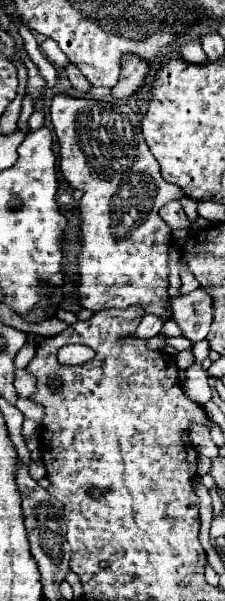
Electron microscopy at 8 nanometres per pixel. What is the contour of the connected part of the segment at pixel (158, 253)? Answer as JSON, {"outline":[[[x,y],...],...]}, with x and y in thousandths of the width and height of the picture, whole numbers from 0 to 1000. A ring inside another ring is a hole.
{"outline":[[[240,158],[231,175],[222,175],[222,198],[240,208],[240,221],[258,225],[258,238],[267,238],[267,285],[284,291],[284,298],[302,301],[302,308],[320,314],[356,314],[373,318],[373,328],[356,331],[356,368],[364,368],[364,424],[356,424],[356,501],[382,514],[409,517],[453,517],[453,514],[569,514],[587,507],[622,507],[640,514],[640,521],[693,524],[711,527],[729,537],[764,534],[764,504],[747,494],[747,444],[751,409],[764,399],[756,378],[702,359],[702,351],[720,341],[738,341],[764,331],[809,331],[827,328],[827,321],[764,304],[738,304],[711,291],[711,278],[684,265],[684,258],[667,255],[631,218],[622,218],[622,201],[604,195],[604,188],[587,185],[587,178],[569,178],[560,171],[507,171],[507,168],[427,168],[427,165],[373,165],[373,161],[311,161],[311,158]]]}

